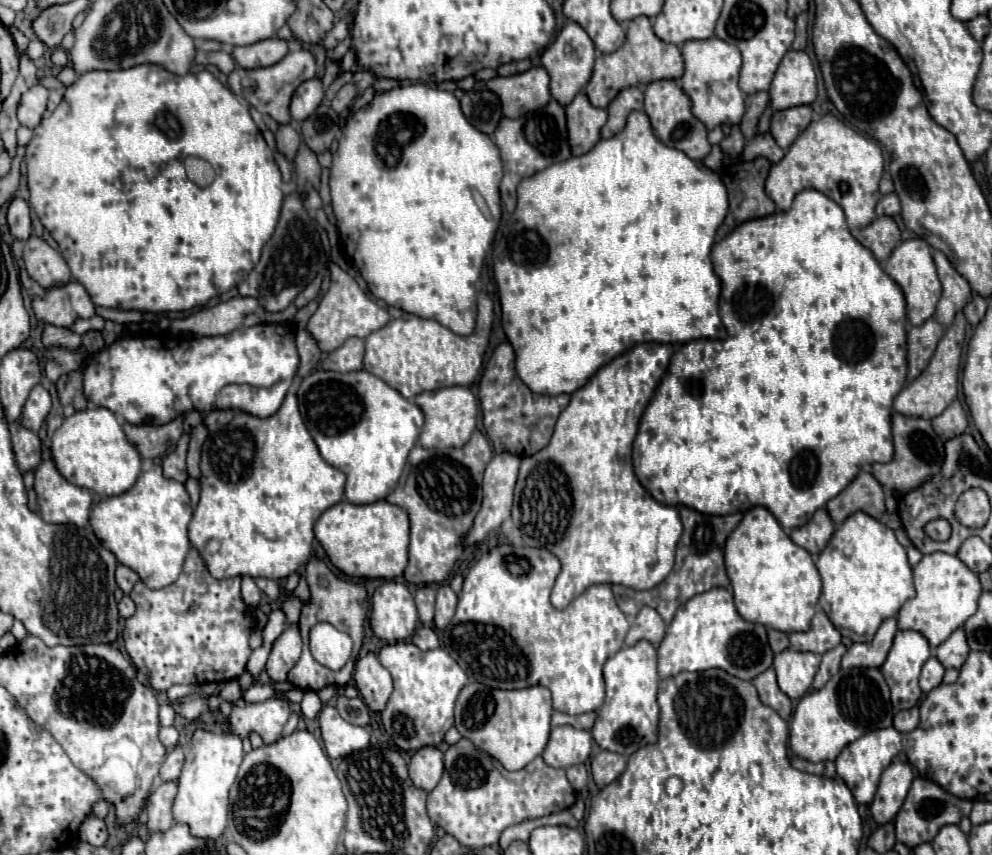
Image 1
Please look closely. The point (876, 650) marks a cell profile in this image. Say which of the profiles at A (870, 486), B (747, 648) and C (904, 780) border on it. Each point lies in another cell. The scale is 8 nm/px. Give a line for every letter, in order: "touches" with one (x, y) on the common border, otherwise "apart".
A: apart
B: apart
C: apart

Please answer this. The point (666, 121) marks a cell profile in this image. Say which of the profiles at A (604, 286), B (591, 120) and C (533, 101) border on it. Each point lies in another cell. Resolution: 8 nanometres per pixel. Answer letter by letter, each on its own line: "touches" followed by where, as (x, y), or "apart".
A: touches (664, 143)
B: apart
C: apart

